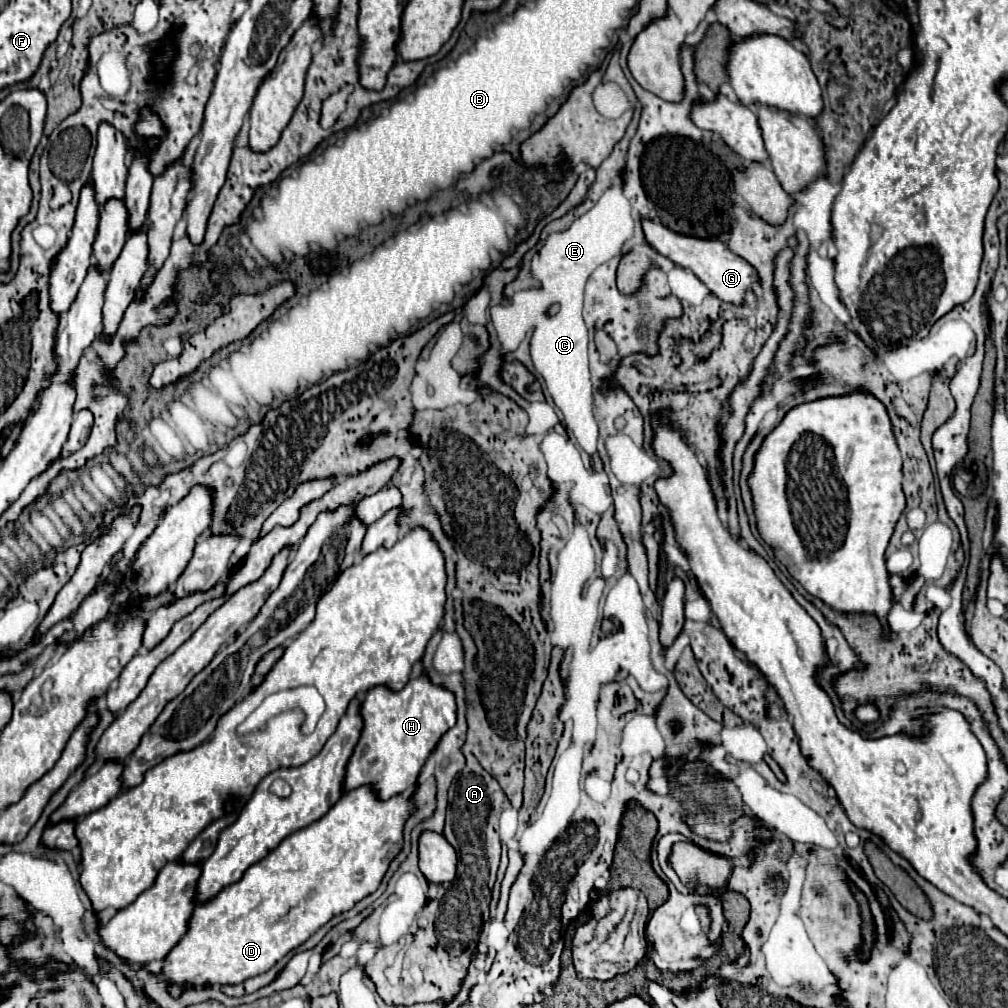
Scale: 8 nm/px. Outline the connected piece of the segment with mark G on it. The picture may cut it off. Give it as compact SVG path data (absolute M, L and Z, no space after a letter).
M649 219L643 221L643 231L645 231L647 243L653 249L657 249L661 255L669 257L673 263L677 263L685 269L691 269L709 287L709 291L725 303L743 305L747 293L753 291L753 287L761 283L757 269L753 265L749 265L743 257L735 255L727 247L727 243L723 243L719 239L699 239L699 237L679 235L679 233L671 231L669 227L659 225L655 221L649 221Z

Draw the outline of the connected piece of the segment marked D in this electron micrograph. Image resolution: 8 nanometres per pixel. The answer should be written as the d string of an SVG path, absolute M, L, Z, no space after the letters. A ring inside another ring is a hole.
M371 785L347 791L323 819L289 835L271 855L251 865L241 881L225 887L215 899L195 905L187 933L169 951L167 963L161 969L167 993L179 999L187 987L205 987L213 983L237 985L249 977L261 975L289 951L305 943L327 921L353 909L355 903L377 891L391 861L401 853L403 825L413 809L415 803L411 797L395 795L383 801Z

